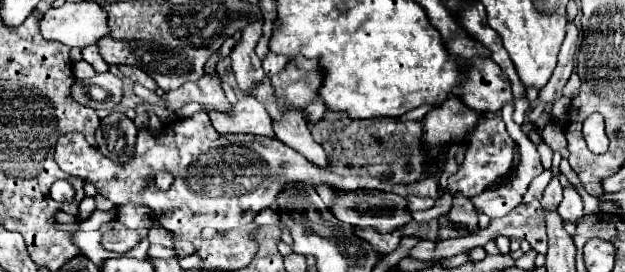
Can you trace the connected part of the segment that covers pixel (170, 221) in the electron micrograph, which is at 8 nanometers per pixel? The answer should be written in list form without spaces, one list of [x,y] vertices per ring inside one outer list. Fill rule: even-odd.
[[[205,110],[193,114],[191,118],[163,126],[163,132],[157,138],[153,138],[149,130],[139,130],[137,144],[135,144],[135,156],[125,166],[115,164],[113,160],[103,156],[99,150],[91,148],[81,132],[69,132],[69,134],[59,136],[57,146],[55,146],[55,162],[69,176],[79,176],[85,182],[93,182],[97,186],[99,194],[109,198],[113,204],[127,204],[127,202],[147,204],[153,210],[151,218],[155,222],[159,222],[163,228],[167,228],[173,236],[189,240],[189,242],[193,242],[205,226],[211,226],[217,232],[229,232],[233,228],[251,224],[253,218],[263,208],[275,206],[277,194],[289,184],[309,184],[313,188],[319,184],[327,184],[337,190],[389,190],[403,198],[407,198],[407,196],[437,196],[443,190],[443,186],[439,184],[439,180],[435,176],[429,176],[429,178],[409,184],[409,186],[395,186],[395,184],[387,184],[387,182],[381,182],[381,180],[369,178],[369,176],[339,176],[335,172],[313,166],[299,152],[285,146],[277,138],[271,140],[271,138],[263,138],[263,136],[259,138],[253,134],[221,134],[211,126]],[[159,170],[171,172],[175,176],[175,182],[167,192],[159,192],[153,184],[153,176]],[[147,180],[151,182],[151,186],[147,190],[143,190],[143,184]]]

